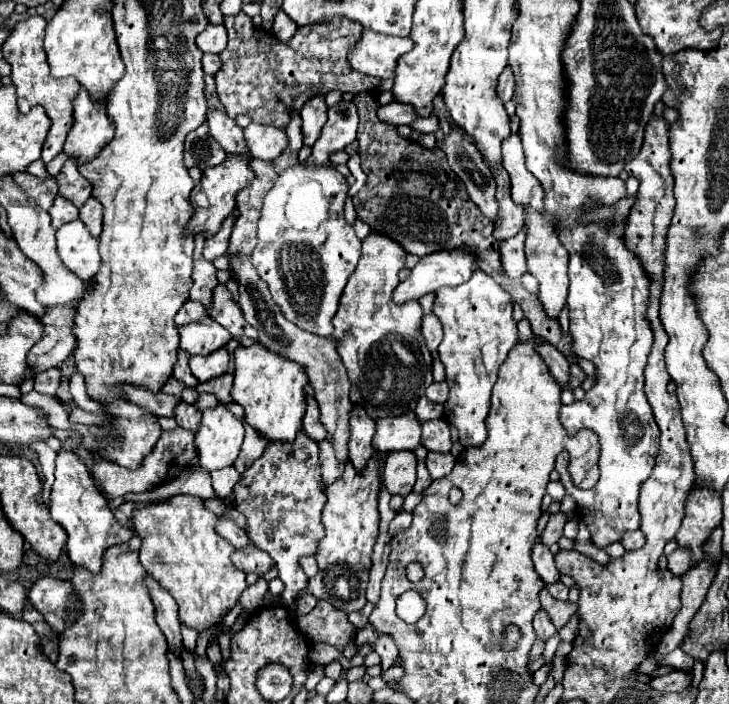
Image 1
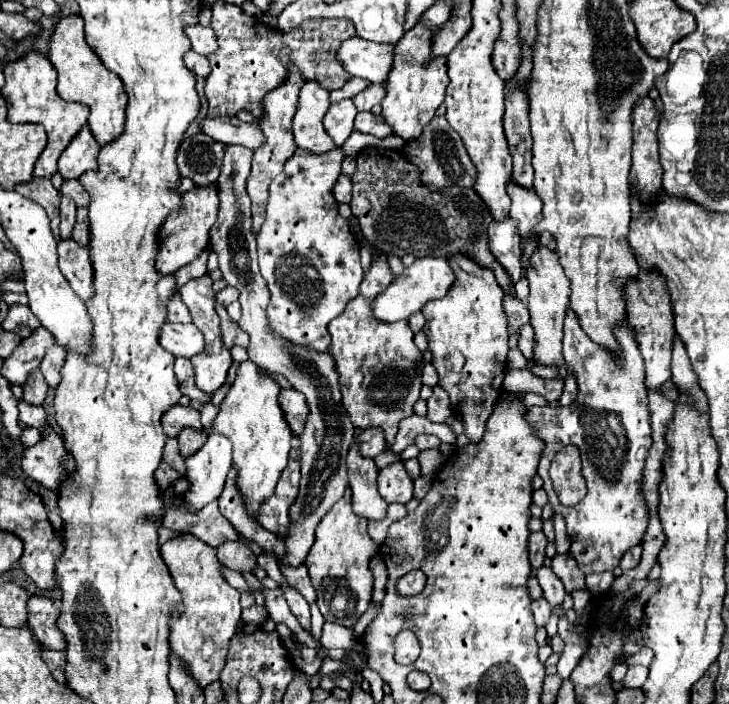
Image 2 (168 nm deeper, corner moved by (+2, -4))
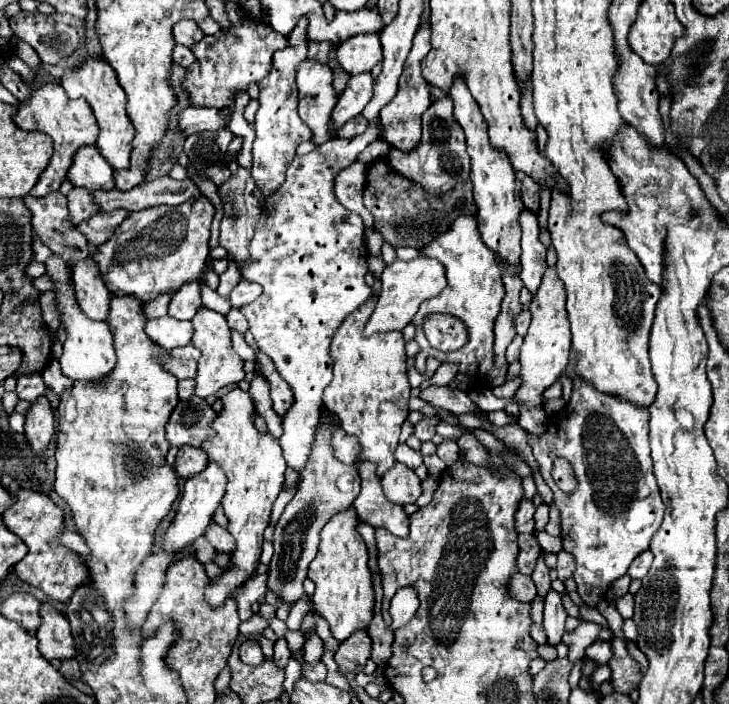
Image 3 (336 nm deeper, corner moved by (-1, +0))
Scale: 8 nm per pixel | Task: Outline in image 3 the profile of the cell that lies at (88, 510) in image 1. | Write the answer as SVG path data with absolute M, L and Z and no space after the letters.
M37 397L25 413L25 437L35 453L47 449L51 437L55 435L55 417L47 397Z

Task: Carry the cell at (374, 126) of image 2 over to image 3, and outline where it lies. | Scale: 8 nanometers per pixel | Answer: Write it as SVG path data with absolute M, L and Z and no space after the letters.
M359 115L359 117L347 121L347 123L341 127L341 129L337 131L337 137L345 137L345 139L349 139L349 137L355 137L355 135L363 133L365 129L367 129L367 121L363 121L363 117Z

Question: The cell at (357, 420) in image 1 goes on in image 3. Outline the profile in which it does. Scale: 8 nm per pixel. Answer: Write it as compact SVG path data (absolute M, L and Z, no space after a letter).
M357 463L361 473L361 493L355 499L355 511L361 521L369 523L371 527L383 527L397 537L409 535L409 515L403 507L387 501L381 491L379 479L375 475L373 463Z

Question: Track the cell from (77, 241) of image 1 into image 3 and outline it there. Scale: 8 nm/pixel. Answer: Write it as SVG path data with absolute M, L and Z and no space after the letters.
M91 257L89 261L77 261L73 269L75 269L73 271L75 295L81 311L91 321L107 321L111 293L107 293L103 281L95 277L95 265L91 265Z

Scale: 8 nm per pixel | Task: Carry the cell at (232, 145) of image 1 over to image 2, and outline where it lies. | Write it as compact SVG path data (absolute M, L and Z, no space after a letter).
M226 145L224 147L224 165L218 177L218 193L220 193L220 213L218 221L210 229L210 245L218 255L220 271L224 281L240 291L240 305L242 317L238 321L240 329L250 335L248 357L256 361L268 373L284 375L292 387L304 393L306 403L310 407L310 415L306 421L306 429L300 435L300 451L302 451L302 481L300 493L294 501L290 515L292 515L292 533L288 533L286 565L302 565L312 543L314 543L314 529L326 511L344 495L348 485L346 477L346 455L356 435L352 421L342 405L340 393L340 373L336 371L334 357L326 351L314 351L306 345L294 345L286 337L274 333L268 325L266 307L270 301L270 291L266 287L264 277L258 271L258 255L256 255L256 237L252 235L252 217L250 217L250 197L244 189L246 177L250 173L254 151L242 145Z

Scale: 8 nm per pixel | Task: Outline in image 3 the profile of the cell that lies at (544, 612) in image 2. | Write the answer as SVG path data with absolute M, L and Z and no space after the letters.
M541 553L541 555L539 555L539 559L537 559L537 565L535 565L533 573L531 573L531 579L533 579L533 583L537 585L537 595L545 597L545 595L547 595L547 591L551 589L549 567L545 565L545 553Z

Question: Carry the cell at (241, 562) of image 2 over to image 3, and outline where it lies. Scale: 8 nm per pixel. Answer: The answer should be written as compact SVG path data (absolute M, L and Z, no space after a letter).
M211 525L207 527L207 533L205 533L207 541L221 553L231 553L231 545L233 545L233 537L227 533L227 529L219 527L219 525Z

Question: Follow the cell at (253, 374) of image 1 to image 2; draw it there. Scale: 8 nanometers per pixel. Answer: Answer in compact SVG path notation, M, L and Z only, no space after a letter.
M250 359L242 361L236 371L236 381L232 383L220 405L220 413L212 423L212 431L224 433L232 441L234 465L238 467L238 487L252 517L260 507L260 501L274 493L276 481L288 465L288 453L292 449L290 443L294 435L286 423L278 397L280 385L274 381L272 373L264 371Z

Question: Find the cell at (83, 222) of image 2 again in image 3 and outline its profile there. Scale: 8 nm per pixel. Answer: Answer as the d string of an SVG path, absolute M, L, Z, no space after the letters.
M115 209L115 211L99 211L95 217L91 217L91 221L83 221L77 225L77 229L87 237L87 241L91 245L101 245L103 241L107 241L115 229L121 225L123 221L123 211Z

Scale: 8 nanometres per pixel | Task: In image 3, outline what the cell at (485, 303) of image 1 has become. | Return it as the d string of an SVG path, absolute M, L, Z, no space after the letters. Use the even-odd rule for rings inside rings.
M459 215L453 225L443 233L441 237L435 237L429 245L421 249L427 257L433 257L443 263L445 275L447 275L447 287L433 299L423 301L419 307L419 313L413 317L415 325L415 341L419 343L421 351L429 357L437 357L439 361L453 361L459 363L459 371L467 373L471 379L477 377L477 367L491 367L493 365L493 325L499 315L501 301L505 297L505 287L501 281L501 271L495 261L495 253L483 243L479 231L477 231L477 221L471 215ZM429 313L451 313L459 317L469 331L469 343L457 351L443 353L435 347L429 345L423 333L423 319Z

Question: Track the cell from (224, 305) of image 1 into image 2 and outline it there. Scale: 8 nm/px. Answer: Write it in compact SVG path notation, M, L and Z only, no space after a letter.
M226 287L226 289L222 289L220 293L216 293L216 303L220 303L220 305L224 305L224 307L228 307L232 301L236 301L238 299L238 293L236 293L236 289L232 289L232 287Z

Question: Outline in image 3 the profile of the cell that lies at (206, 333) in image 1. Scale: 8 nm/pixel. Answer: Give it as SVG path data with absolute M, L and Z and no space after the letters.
M165 315L157 319L149 319L145 323L145 333L155 345L171 351L175 347L183 347L191 343L193 325L189 321L177 321L171 315Z

